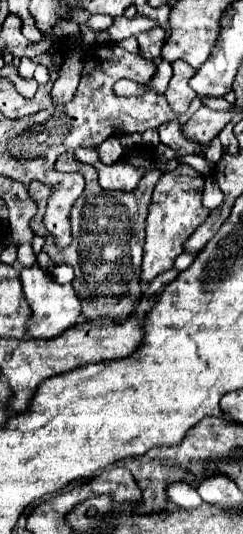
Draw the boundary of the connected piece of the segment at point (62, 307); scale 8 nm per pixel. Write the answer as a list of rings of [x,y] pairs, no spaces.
[[[38,264],[22,268],[20,280],[24,286],[24,296],[30,304],[30,318],[26,320],[26,334],[30,338],[54,338],[62,334],[62,330],[74,326],[74,322],[80,318],[80,302],[70,284],[58,284],[52,274],[42,270]]]

